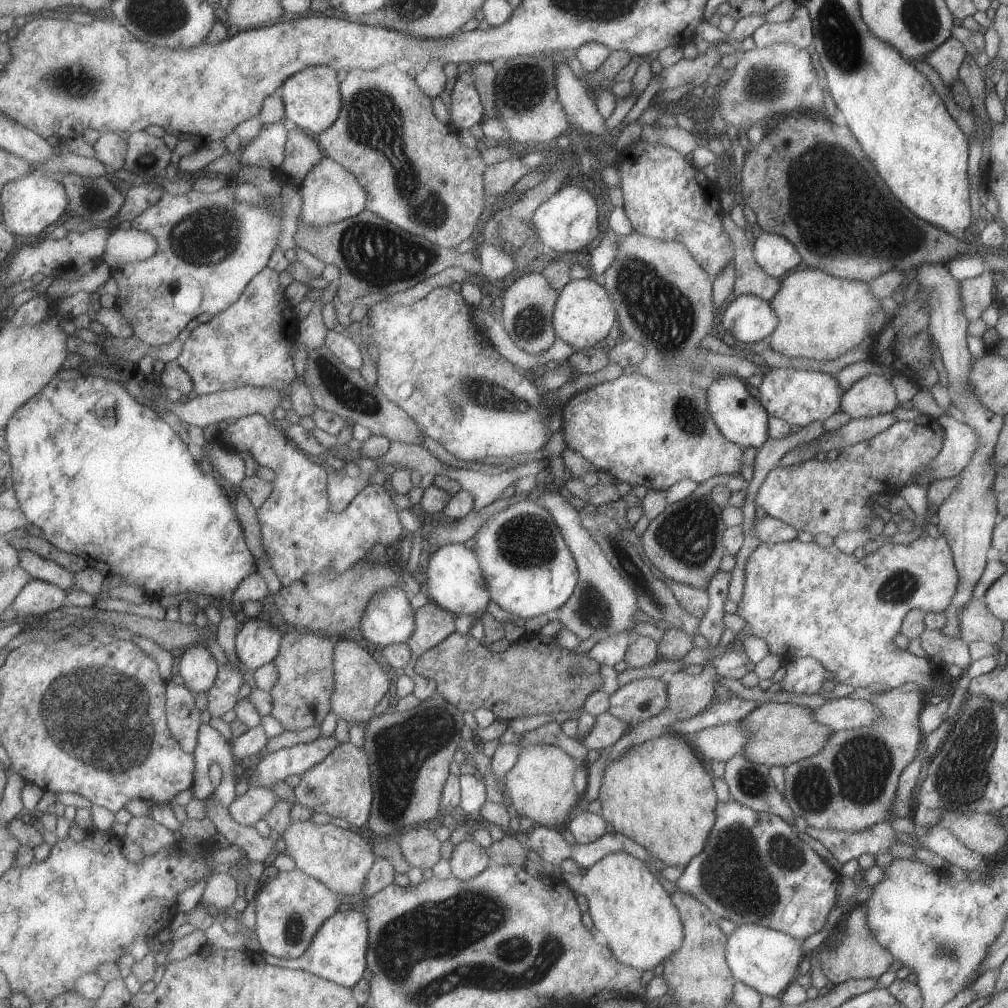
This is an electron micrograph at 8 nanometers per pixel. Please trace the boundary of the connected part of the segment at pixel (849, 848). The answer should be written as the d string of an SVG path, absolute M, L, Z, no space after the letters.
M881 821L859 832L838 831L833 829L816 829L807 826L806 834L818 840L838 860L845 863L861 854L885 852L893 842L904 841L904 836L891 830L889 822Z

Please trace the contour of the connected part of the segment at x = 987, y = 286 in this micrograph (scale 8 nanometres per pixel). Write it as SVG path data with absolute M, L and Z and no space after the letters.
M987 269L979 276L959 281L963 314L969 322L977 319L981 311L990 304L994 277L994 274Z

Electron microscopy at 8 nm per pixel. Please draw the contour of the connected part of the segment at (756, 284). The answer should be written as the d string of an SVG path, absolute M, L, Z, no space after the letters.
M729 212L722 215L724 231L729 235L733 245L734 285L733 298L741 295L755 295L768 303L779 290L779 280L769 276L754 259L752 242L748 230L743 230L729 218Z

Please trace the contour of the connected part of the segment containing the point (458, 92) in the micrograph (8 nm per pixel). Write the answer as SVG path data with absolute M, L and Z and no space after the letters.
M469 70L458 76L451 100L451 123L457 130L479 124L483 114L486 114L482 96L474 83L474 75Z

